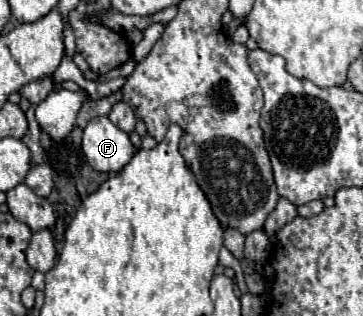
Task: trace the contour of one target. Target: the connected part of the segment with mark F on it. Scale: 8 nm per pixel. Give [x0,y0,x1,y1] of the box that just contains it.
[82,117,134,173]

